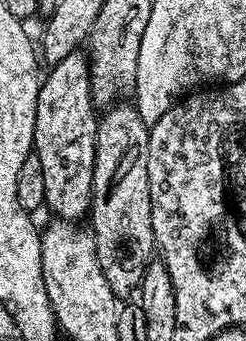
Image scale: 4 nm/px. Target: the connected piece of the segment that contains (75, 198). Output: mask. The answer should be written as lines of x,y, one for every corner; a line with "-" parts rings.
79,49
68,53
64,61
53,64
47,71
50,72
47,75
45,72
38,89
33,150
40,157
40,165
44,165
45,206
51,207
59,220
82,221
90,210
99,121
90,96
87,52

